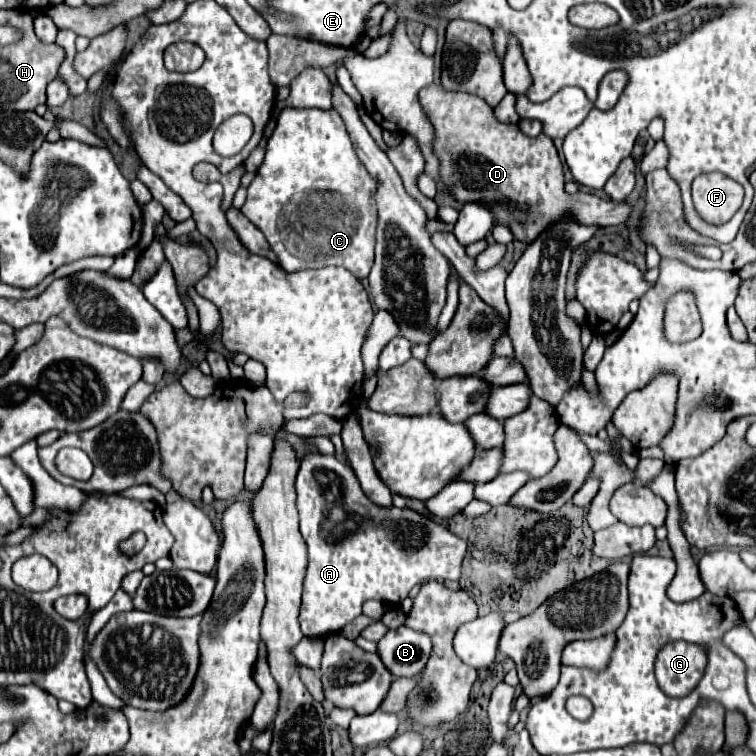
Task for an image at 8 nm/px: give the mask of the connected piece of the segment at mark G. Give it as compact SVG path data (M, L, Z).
M668 642L668 646L662 646L656 658L656 680L666 696L684 698L698 686L704 668L706 668L706 646L694 646L692 642Z

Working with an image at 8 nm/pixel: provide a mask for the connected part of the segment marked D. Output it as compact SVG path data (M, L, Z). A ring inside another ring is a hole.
M438 82L422 88L418 92L418 100L424 114L430 118L430 124L434 126L434 154L438 154L442 182L450 186L450 196L460 204L482 202L490 206L494 224L508 226L514 240L520 240L524 244L534 242L534 238L538 238L538 234L542 234L542 230L546 230L550 222L558 222L562 214L578 218L578 222L582 222L584 226L614 226L626 222L630 214L628 204L614 204L612 200L602 200L594 194L584 192L566 194L562 162L558 158L554 142L546 134L540 134L536 138L524 136L516 124L498 122L492 116L492 108L482 98L464 92L446 92Z

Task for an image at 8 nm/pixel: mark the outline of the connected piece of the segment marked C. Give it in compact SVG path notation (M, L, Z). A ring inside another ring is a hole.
M284 108L278 116L276 122L276 130L272 132L272 136L268 138L268 146L266 146L266 156L264 162L260 164L256 178L252 180L252 184L248 186L248 198L242 206L242 214L266 236L266 240L270 242L272 250L276 250L280 266L286 272L298 272L298 270L306 270L306 268L322 268L322 266L344 266L346 270L350 270L358 280L366 278L370 274L372 262L374 262L374 244L376 244L376 222L378 222L378 210L376 210L376 200L374 200L374 192L376 192L376 182L374 178L368 174L368 170L364 168L364 164L358 160L356 150L350 142L350 136L344 128L344 122L340 118L340 114L336 110L318 110L318 108L308 108L308 110L298 110L298 108Z

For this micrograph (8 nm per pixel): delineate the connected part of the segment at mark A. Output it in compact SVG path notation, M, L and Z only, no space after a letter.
M308 452L296 476L300 534L308 546L300 630L308 638L342 630L362 614L366 600L400 604L424 578L458 580L466 542L444 526L404 508L380 508L360 488L354 472L336 456Z

